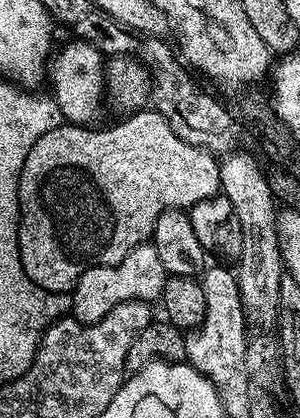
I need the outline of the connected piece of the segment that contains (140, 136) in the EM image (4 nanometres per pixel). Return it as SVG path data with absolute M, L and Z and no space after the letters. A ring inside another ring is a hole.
M144 108L136 114L126 115L119 121L123 122L109 127L108 130L95 130L99 128L92 128L90 125L60 124L57 128L45 132L45 136L41 136L41 140L37 140L33 148L29 148L29 156L25 156L25 164L21 168L19 177L19 255L25 276L29 276L29 280L43 290L54 294L74 291L79 277L91 266L112 266L125 260L125 256L129 256L133 248L144 245L154 235L157 216L161 216L161 212L190 208L201 200L216 197L220 193L219 162L216 155L181 140L181 136L177 136L177 132L158 110Z

